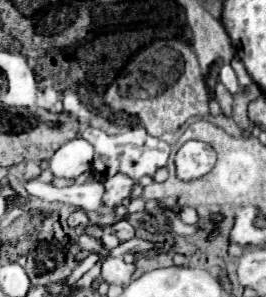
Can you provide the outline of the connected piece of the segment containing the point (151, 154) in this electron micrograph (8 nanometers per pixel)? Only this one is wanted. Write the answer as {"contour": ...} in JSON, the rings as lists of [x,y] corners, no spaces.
{"contour":[[[135,126],[131,130],[127,130],[125,134],[119,136],[107,136],[105,132],[97,130],[97,128],[85,128],[81,134],[87,142],[93,144],[95,148],[95,160],[93,160],[93,174],[99,174],[99,180],[105,180],[109,176],[115,174],[127,174],[133,180],[141,180],[143,176],[153,176],[155,170],[163,168],[169,160],[171,154],[171,146],[161,140],[161,138],[153,138],[145,132],[143,126]]]}

